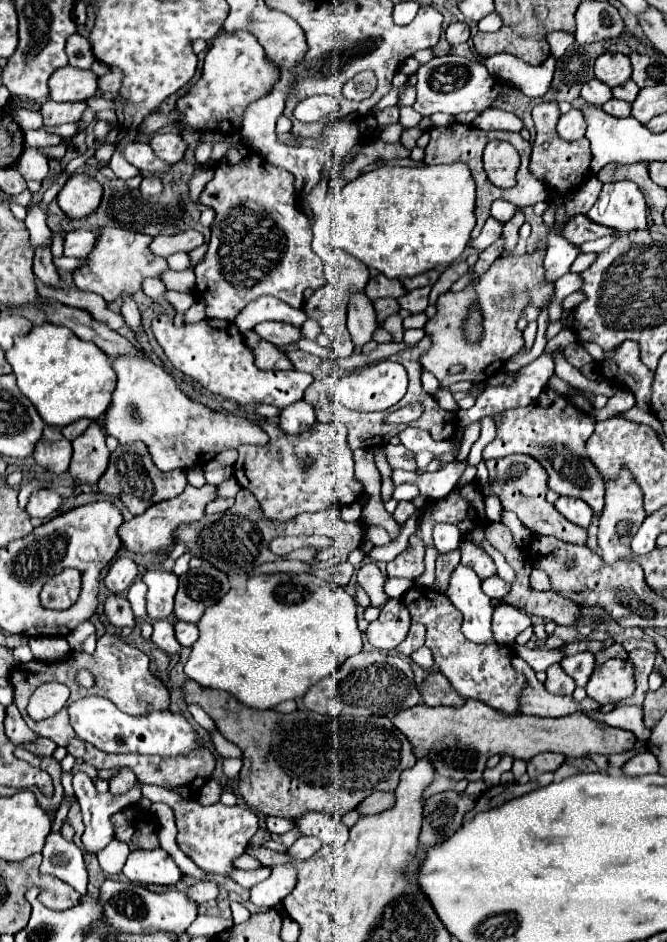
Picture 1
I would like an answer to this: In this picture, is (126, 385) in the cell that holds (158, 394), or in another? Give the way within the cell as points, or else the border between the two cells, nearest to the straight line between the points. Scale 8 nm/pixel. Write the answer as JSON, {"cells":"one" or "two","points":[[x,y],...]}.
{"cells":"one","points":[[142,392]]}

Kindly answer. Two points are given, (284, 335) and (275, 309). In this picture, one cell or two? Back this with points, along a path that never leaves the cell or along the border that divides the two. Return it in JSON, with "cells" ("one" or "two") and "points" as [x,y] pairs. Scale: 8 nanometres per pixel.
{"cells":"two","points":[[253,330],[255,325],[267,321],[293,324],[303,329]]}

